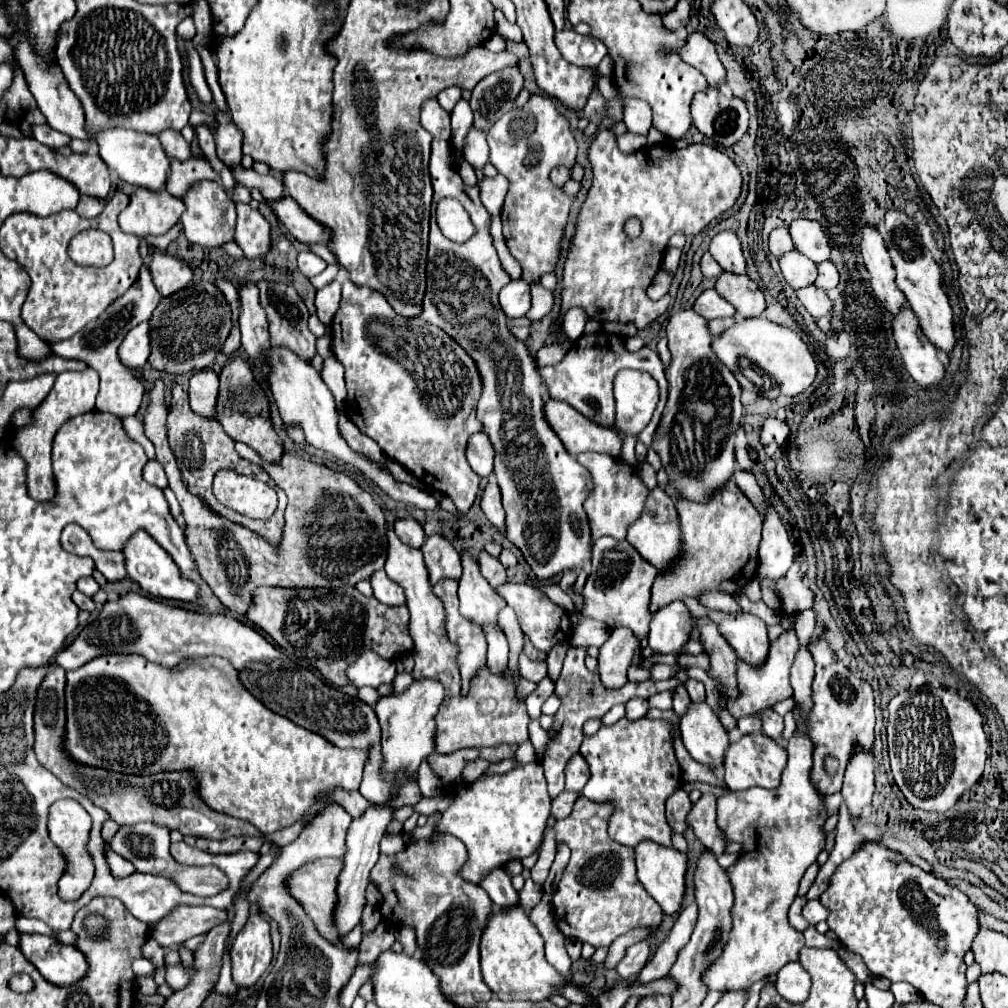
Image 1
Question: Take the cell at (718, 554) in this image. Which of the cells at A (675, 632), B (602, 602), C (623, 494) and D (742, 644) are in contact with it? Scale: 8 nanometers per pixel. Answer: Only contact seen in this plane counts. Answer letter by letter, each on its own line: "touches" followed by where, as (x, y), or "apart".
A: touches (665, 604)
B: touches (650, 591)
C: apart
D: touches (690, 596)

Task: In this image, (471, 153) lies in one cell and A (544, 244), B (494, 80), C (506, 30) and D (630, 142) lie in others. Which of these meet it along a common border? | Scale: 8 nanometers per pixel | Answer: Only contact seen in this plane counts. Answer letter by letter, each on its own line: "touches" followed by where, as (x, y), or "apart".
A: touches (488, 145)
B: touches (479, 129)
C: apart
D: apart

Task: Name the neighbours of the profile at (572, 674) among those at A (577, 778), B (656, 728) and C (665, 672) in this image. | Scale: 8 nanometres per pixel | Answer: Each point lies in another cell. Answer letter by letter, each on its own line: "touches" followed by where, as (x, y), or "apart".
A: touches (564, 768)
B: touches (581, 743)
C: touches (661, 679)

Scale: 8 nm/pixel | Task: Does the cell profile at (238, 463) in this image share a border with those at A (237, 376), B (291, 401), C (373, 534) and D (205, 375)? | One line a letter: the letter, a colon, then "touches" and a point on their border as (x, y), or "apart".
A: touches (223, 429)
B: apart
C: touches (200, 496)
D: touches (191, 407)

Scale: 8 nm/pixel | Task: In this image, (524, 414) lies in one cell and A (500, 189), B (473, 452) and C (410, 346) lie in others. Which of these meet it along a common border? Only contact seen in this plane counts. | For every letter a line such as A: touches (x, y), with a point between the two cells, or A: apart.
A: touches (486, 208)
B: touches (493, 450)
C: touches (471, 356)

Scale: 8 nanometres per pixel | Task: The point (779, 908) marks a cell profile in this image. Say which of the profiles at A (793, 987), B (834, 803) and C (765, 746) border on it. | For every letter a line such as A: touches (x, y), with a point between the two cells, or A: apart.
A: touches (785, 965)
B: touches (823, 807)
C: touches (768, 788)

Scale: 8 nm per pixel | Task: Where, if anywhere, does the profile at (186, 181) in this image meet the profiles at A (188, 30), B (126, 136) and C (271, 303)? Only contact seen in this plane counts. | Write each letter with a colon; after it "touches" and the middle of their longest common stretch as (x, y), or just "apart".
A: apart
B: touches (169, 174)
C: apart

